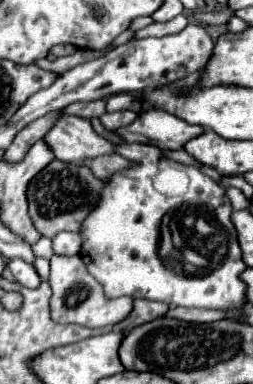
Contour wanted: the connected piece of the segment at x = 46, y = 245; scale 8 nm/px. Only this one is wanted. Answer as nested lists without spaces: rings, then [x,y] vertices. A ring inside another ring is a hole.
[[[42,238],[40,242],[36,242],[32,250],[34,250],[34,254],[36,254],[36,256],[46,258],[46,260],[50,260],[50,258],[54,256],[54,250],[52,250],[52,240],[50,240],[50,238]]]

